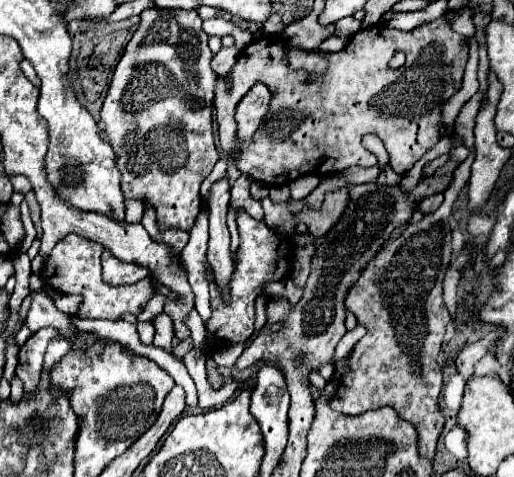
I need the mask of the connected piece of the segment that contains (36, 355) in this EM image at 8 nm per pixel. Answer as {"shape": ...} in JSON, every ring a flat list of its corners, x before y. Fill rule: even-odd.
{"shape":[[44,327,36,331,22,347,20,347,20,361,16,367,16,375,24,383,24,395,30,397,38,391,40,375,44,369,44,353,52,339,66,339,58,329]]}

